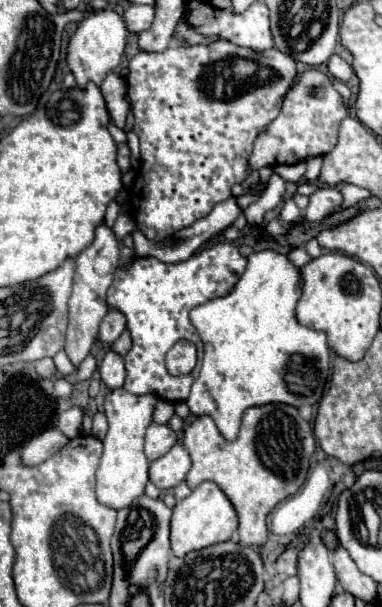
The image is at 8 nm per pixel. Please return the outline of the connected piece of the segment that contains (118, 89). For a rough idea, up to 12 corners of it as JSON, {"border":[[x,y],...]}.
{"border":[[107,74],[101,92],[113,124],[123,129],[131,110],[127,84]]}

